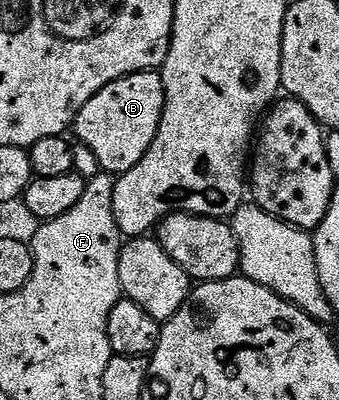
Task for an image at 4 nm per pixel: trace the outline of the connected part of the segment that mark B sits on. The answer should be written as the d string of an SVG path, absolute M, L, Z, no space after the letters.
M156 71L132 72L121 80L111 82L83 106L77 115L76 139L99 158L102 173L120 174L139 166L143 154L151 146L159 130L165 109L165 87Z

